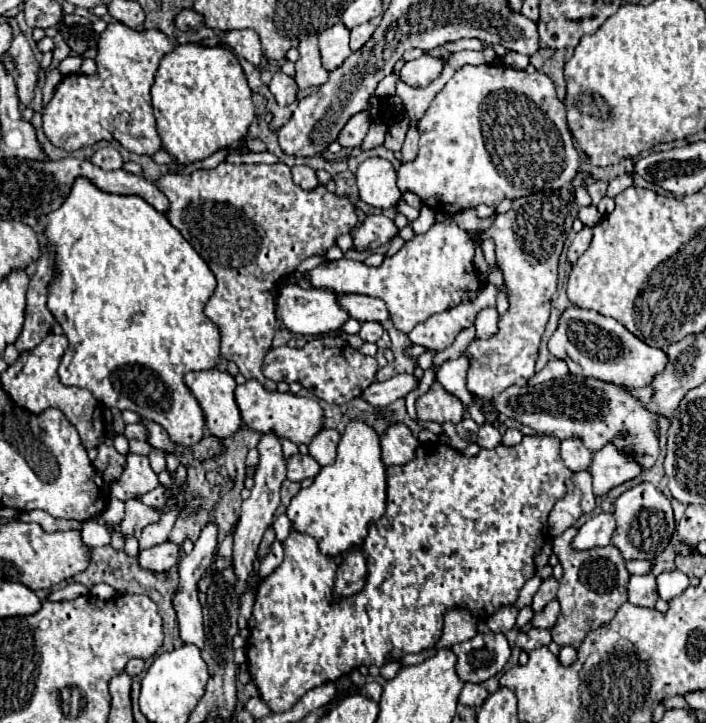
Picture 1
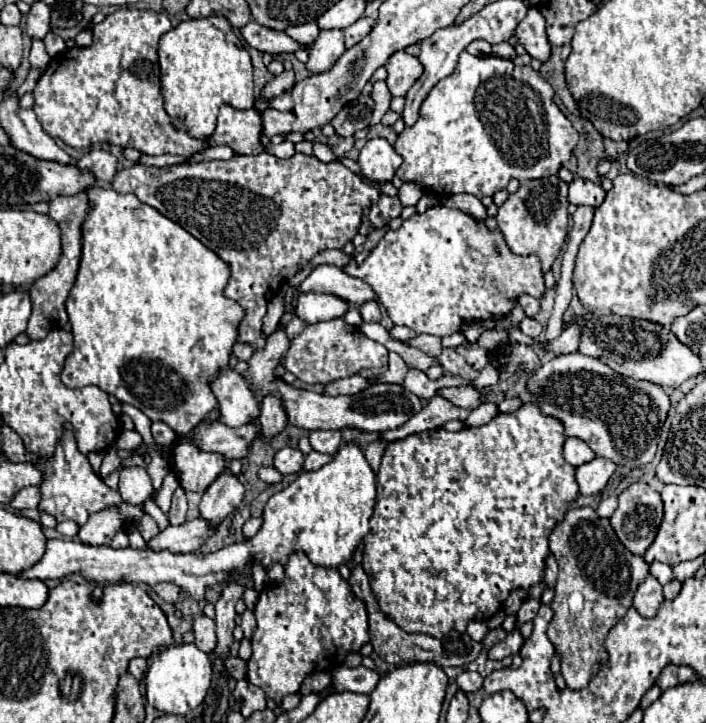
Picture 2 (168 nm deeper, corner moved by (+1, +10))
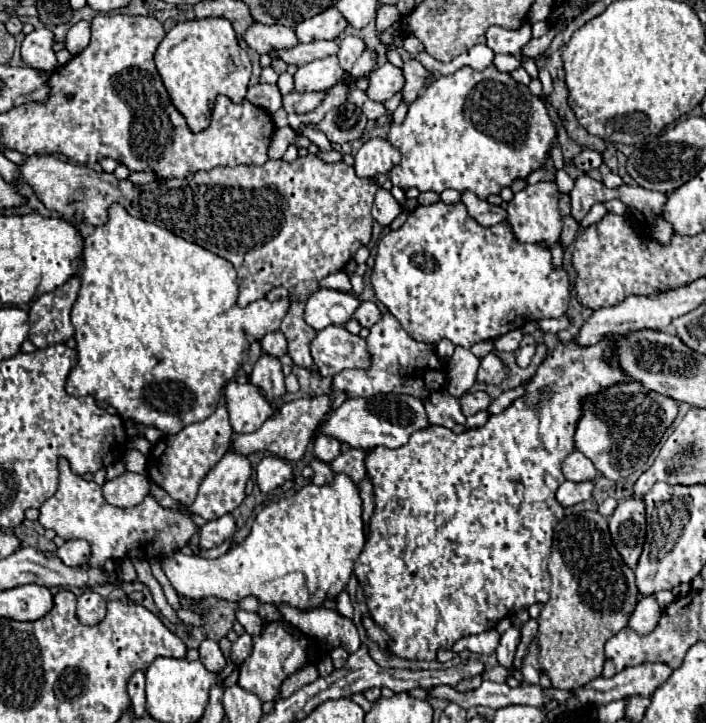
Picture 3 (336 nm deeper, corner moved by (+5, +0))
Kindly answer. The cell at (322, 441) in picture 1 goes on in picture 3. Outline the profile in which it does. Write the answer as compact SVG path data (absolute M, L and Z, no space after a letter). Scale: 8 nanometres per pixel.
M316 436L314 440L314 456L320 462L332 462L340 454L340 442L330 436Z

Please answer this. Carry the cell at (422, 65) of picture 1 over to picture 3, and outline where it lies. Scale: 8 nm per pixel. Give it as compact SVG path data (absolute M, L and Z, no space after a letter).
M386 62L384 66L376 68L374 74L370 74L368 82L370 82L370 88L366 90L368 98L374 102L386 102L404 88L404 74L398 66Z

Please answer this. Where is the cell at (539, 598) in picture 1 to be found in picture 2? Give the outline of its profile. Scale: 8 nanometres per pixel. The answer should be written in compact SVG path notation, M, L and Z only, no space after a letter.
M528 598L528 600L520 606L520 610L516 612L516 626L514 626L514 632L518 632L518 630L520 630L520 626L522 626L524 622L530 622L530 620L536 616L538 608L540 608L540 602L538 602L538 600Z

